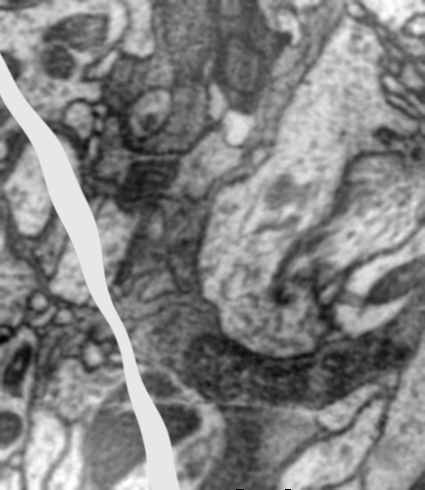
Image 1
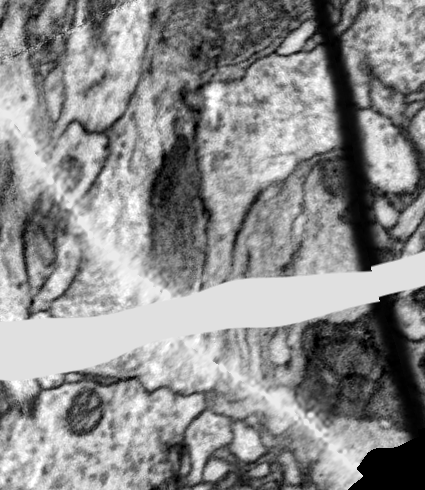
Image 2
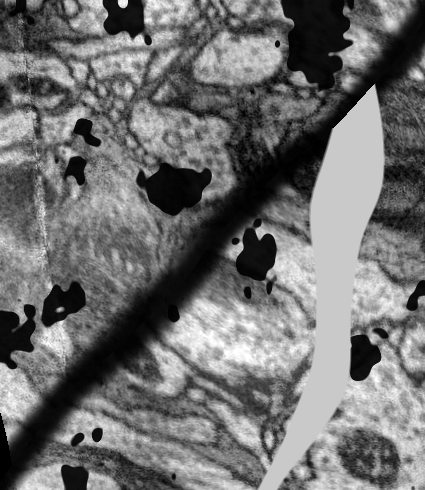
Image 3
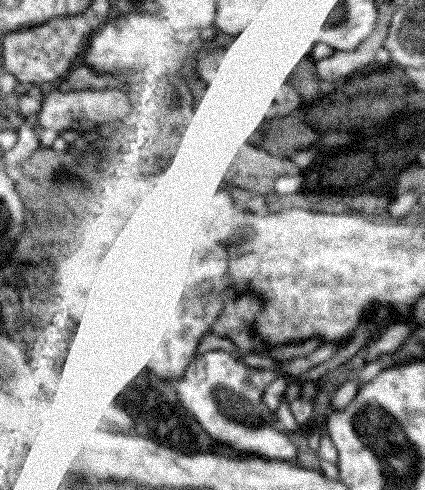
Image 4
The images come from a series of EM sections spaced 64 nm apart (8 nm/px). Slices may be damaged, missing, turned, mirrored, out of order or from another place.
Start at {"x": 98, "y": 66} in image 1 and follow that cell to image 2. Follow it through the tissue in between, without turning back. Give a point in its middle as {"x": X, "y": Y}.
{"x": 410, "y": 219}

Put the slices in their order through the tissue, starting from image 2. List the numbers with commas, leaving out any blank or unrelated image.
2, 3, 1, 4

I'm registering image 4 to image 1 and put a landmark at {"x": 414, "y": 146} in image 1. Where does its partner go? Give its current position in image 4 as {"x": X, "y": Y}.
{"x": 302, "y": 319}

